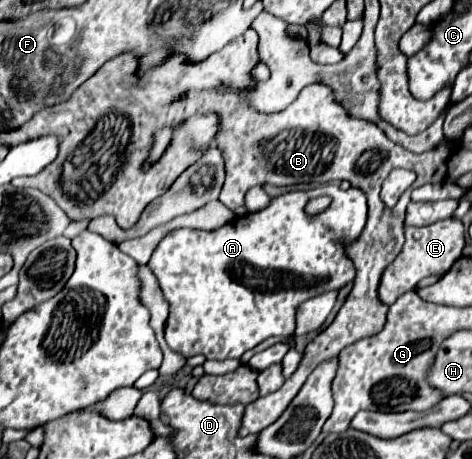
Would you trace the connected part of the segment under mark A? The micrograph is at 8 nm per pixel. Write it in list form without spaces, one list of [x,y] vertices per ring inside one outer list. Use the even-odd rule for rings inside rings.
[[[312,182],[295,187],[282,197],[274,197],[264,211],[248,213],[216,231],[178,229],[162,239],[150,259],[150,269],[170,301],[170,317],[164,337],[172,351],[186,359],[194,355],[204,355],[206,359],[242,357],[268,337],[292,335],[300,303],[326,291],[342,289],[354,279],[354,263],[346,259],[342,247],[350,239],[356,239],[366,223],[368,205],[364,191],[356,187],[344,191],[338,187],[338,182]],[[319,196],[332,197],[332,203],[324,213],[314,215],[312,219],[304,213],[304,205],[308,199]]]

